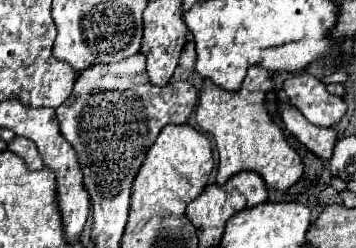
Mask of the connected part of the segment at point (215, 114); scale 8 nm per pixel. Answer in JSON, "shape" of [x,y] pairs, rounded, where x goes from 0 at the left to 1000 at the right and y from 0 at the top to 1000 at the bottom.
{"shape":[[[713,266],[697,282],[691,323],[669,371],[640,371],[573,323],[562,355],[562,403],[551,435],[551,492],[573,532],[590,532],[607,565],[607,597],[618,621],[612,653],[612,750],[629,750],[674,685],[708,685],[742,718],[753,758],[809,766],[848,710],[848,645],[820,605],[798,556],[798,532],[764,492],[753,435],[742,419],[742,379],[764,363],[758,290]]]}

